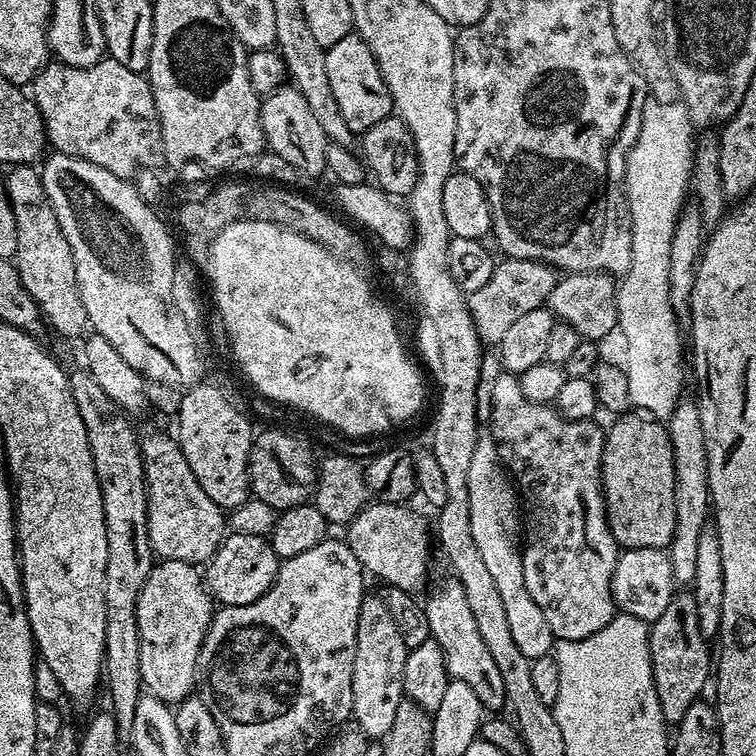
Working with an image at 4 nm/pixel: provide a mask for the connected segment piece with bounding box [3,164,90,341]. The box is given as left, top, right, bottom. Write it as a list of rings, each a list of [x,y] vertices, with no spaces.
[[[26,164],[9,167],[7,171],[3,179],[18,226],[18,246],[14,257],[18,278],[22,278],[22,286],[30,290],[30,298],[34,298],[34,302],[39,306],[40,315],[44,317],[47,327],[51,331],[53,328],[68,340],[79,341],[89,331],[90,325],[86,305],[82,303],[82,294],[78,290],[78,278],[74,274],[74,254],[70,254],[70,242],[66,242],[66,234],[62,234],[62,226],[58,226],[54,206],[50,206],[50,198],[46,198],[44,183],[40,181],[40,172]]]

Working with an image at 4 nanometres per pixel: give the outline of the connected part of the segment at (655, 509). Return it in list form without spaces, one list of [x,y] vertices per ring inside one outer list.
[[[620,414],[613,420],[616,421],[613,422],[612,429],[610,427],[607,429],[604,438],[604,453],[600,467],[600,481],[604,484],[604,505],[610,530],[621,549],[667,549],[674,538],[674,522],[676,521],[674,450],[670,446],[668,429],[661,421],[644,414]]]

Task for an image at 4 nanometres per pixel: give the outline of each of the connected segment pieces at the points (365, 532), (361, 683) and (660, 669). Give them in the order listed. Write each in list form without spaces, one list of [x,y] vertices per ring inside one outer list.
[[[379,502],[365,503],[364,507],[348,525],[346,525],[346,543],[358,558],[369,577],[381,576],[385,585],[401,588],[413,594],[419,593],[424,579],[428,576],[428,538],[430,542],[430,528],[424,525],[424,520],[416,512],[411,512],[408,506],[398,504],[382,504]]]
[[[365,595],[358,610],[358,642],[354,650],[354,678],[352,679],[352,714],[355,727],[369,738],[383,738],[394,726],[394,714],[406,699],[404,671],[409,648],[398,634],[398,622],[388,609],[383,595]]]
[[[677,591],[672,597],[670,606],[666,606],[662,618],[651,621],[648,645],[654,690],[662,706],[662,718],[669,726],[678,725],[682,722],[686,710],[690,710],[692,703],[705,695],[704,687],[707,684],[709,687],[710,677],[714,672],[713,657],[711,655],[708,657],[710,641],[704,637],[698,627],[698,606],[691,591]]]

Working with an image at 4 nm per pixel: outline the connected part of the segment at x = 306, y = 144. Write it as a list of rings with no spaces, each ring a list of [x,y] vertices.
[[[281,86],[275,92],[271,92],[269,96],[263,97],[260,105],[260,121],[262,122],[262,130],[264,131],[265,145],[282,158],[286,158],[286,162],[290,162],[290,166],[298,166],[298,170],[305,177],[325,175],[328,163],[326,162],[326,154],[330,141],[326,134],[323,133],[321,124],[314,118],[313,111],[310,110],[309,103],[299,93],[297,88],[293,86]]]

